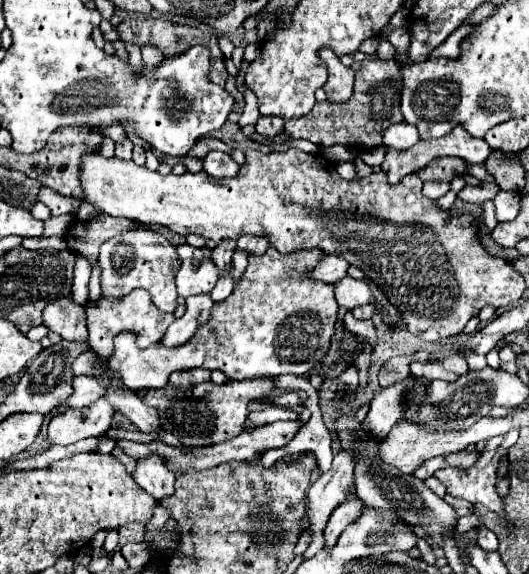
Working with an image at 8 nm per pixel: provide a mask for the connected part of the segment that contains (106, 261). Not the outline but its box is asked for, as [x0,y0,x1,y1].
[100,230,178,312]

